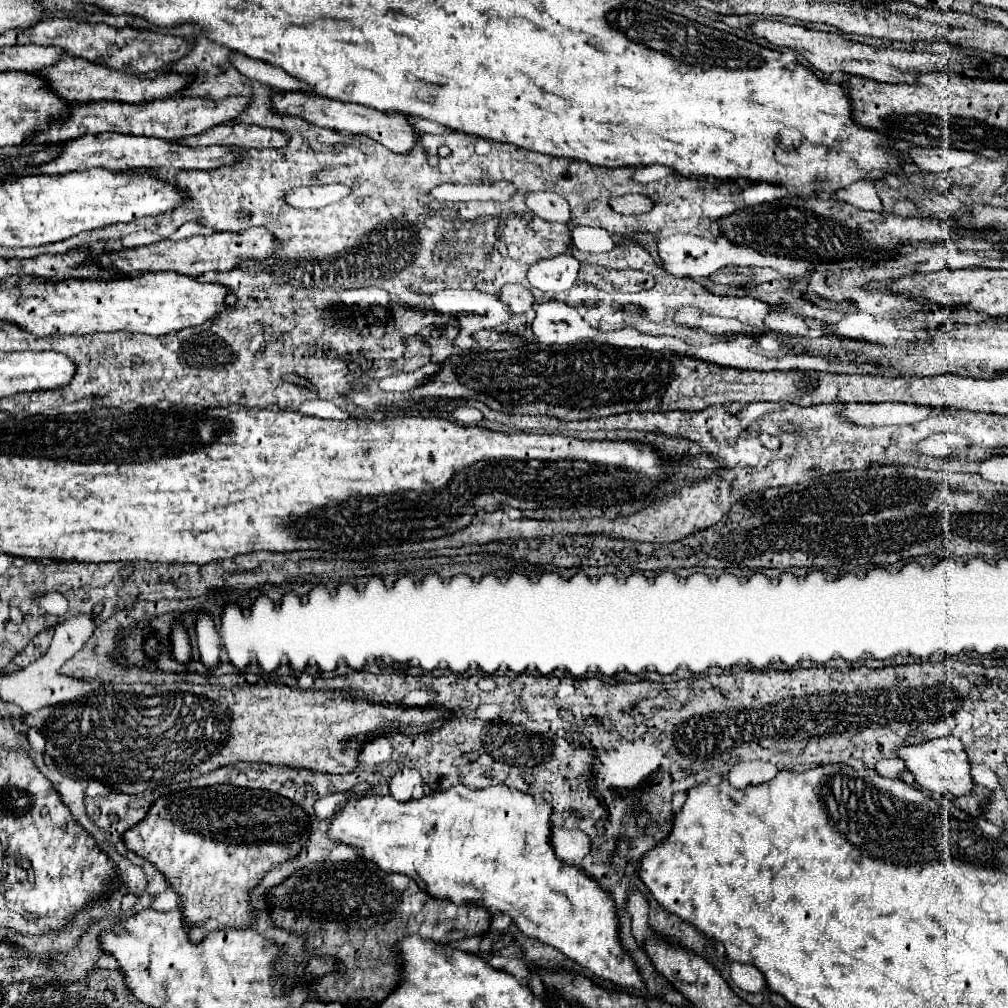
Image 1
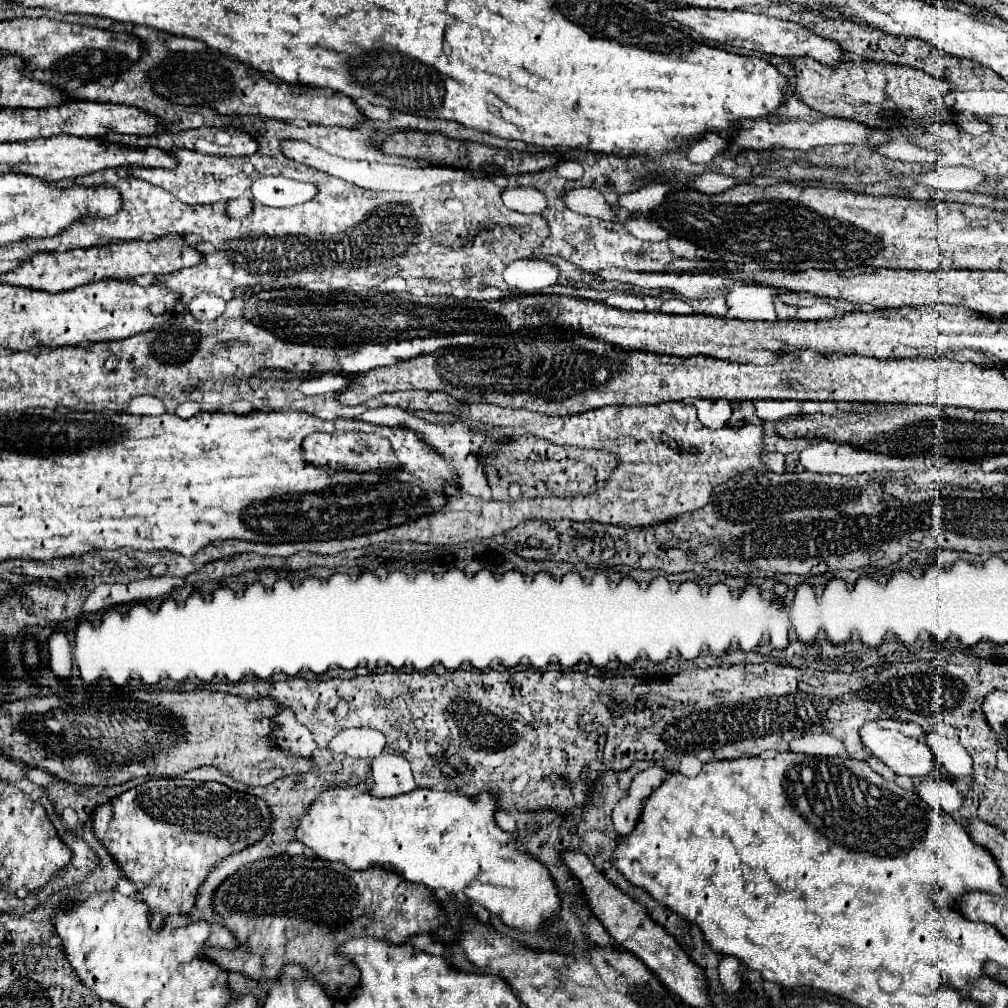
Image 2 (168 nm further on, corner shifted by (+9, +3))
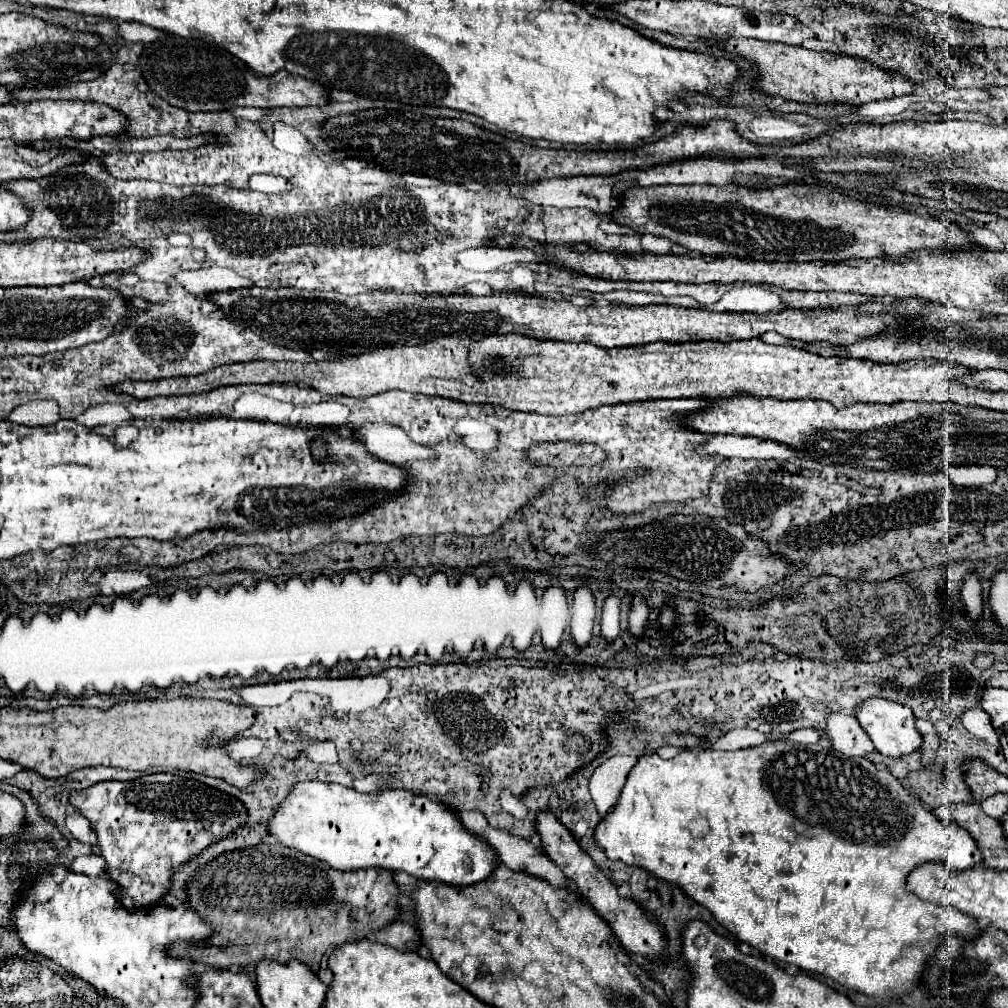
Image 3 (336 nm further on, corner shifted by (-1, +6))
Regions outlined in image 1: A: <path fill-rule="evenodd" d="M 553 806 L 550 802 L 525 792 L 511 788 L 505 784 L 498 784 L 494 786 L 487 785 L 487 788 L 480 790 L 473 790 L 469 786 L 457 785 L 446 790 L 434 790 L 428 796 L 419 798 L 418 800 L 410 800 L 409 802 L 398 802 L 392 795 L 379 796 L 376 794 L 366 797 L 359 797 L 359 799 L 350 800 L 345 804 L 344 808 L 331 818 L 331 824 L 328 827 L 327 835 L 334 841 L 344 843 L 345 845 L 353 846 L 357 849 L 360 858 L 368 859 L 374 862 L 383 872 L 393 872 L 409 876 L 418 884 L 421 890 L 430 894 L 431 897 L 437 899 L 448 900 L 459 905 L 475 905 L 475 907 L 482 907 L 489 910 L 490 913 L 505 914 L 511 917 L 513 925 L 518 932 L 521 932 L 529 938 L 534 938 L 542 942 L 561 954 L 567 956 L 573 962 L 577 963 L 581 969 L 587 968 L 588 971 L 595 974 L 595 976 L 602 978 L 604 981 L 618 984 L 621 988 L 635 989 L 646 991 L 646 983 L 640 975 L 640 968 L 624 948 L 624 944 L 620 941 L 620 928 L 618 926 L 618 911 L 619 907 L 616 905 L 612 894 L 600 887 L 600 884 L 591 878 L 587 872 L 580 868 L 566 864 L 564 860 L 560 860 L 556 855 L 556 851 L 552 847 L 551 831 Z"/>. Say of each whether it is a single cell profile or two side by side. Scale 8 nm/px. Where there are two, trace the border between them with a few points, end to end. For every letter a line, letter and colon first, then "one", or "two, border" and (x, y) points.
A: one

